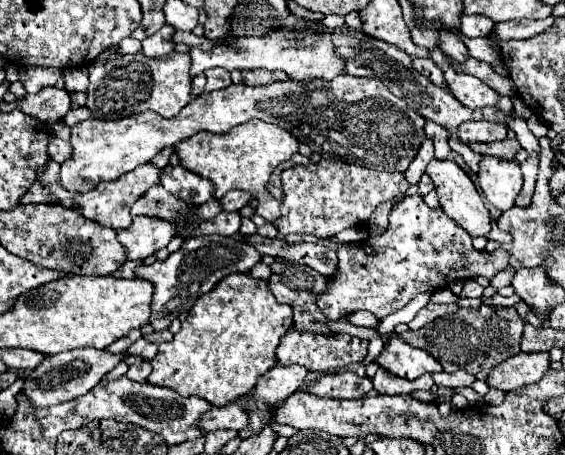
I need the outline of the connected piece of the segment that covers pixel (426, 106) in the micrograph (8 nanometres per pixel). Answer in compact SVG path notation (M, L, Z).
M341 26L341 30L335 30L331 34L331 38L335 44L335 52L347 56L347 74L379 78L395 96L405 98L405 102L411 110L419 112L425 120L431 120L431 122L447 128L451 134L449 140L457 138L457 126L465 120L495 120L501 124L507 122L507 118L501 112L495 112L495 108L469 110L467 106L459 104L459 100L455 100L449 92L445 92L443 88L435 86L429 78L419 74L411 66L411 56L407 56L405 52L399 52L399 48L395 48L391 44L383 44L381 40L371 40L369 36L363 36L363 32L351 30L347 26Z

